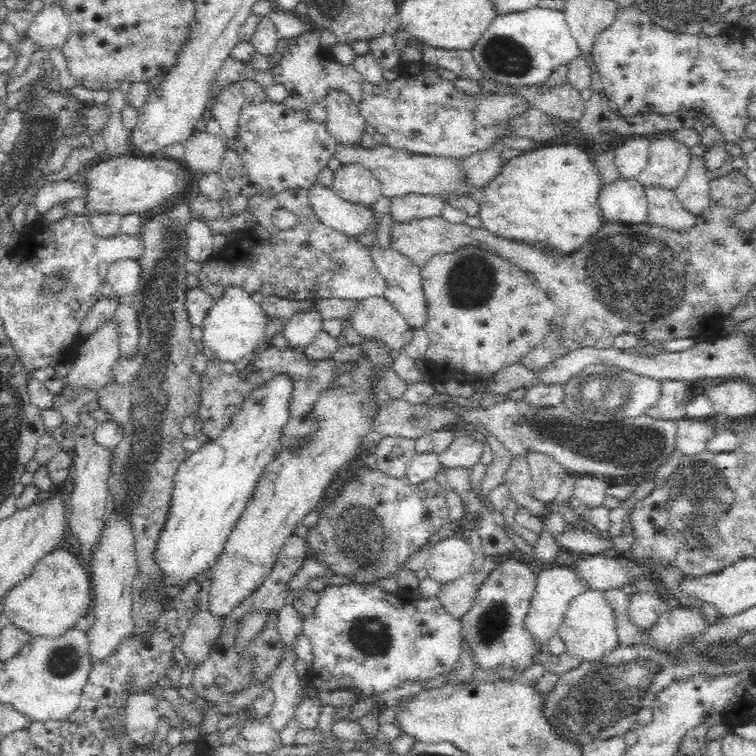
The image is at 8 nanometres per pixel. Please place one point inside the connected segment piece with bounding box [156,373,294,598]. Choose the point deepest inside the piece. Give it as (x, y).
(212, 488)

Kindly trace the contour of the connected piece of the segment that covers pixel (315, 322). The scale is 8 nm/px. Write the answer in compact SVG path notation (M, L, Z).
M313 301L307 303L306 310L296 312L286 320L282 334L295 348L305 348L310 344L316 335L322 331L323 318L315 309Z

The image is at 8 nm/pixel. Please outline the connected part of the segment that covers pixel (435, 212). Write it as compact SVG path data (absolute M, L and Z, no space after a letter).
M404 195L393 197L389 212L393 221L428 219L441 215L443 201L432 195Z

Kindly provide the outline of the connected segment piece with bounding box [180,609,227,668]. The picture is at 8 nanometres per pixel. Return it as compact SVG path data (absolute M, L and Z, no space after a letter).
M209 609L197 611L183 634L180 646L193 668L208 656L210 648L226 629L224 617L214 616Z

